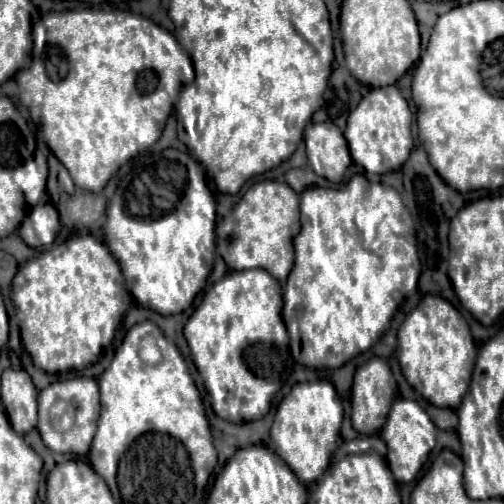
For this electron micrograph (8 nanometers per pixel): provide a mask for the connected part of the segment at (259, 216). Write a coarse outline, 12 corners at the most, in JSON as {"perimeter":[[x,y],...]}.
{"perimeter":[[258,181],[216,227],[234,271],[284,283],[300,231],[298,193]]}

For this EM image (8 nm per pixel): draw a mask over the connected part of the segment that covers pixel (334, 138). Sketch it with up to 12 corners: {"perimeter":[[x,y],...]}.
{"perimeter":[[330,121],[308,123],[304,143],[314,173],[340,183],[352,163]]}

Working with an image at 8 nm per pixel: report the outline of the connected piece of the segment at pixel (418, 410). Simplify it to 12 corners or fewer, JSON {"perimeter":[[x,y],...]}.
{"perimeter":[[396,399],[382,429],[386,459],[408,483],[436,445],[418,401]]}

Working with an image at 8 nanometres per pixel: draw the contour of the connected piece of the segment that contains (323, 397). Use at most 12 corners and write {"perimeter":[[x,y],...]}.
{"perimeter":[[330,381],[298,383],[278,405],[274,451],[302,483],[339,446]]}

